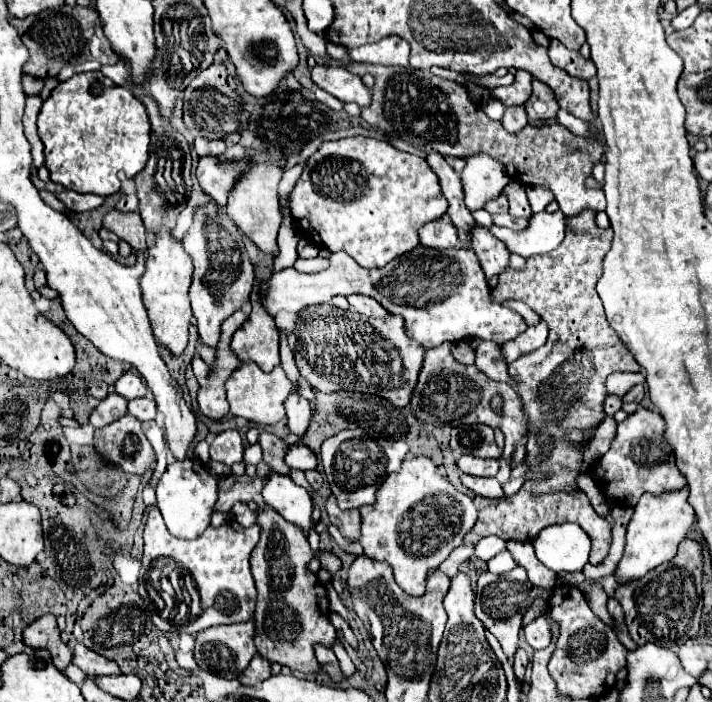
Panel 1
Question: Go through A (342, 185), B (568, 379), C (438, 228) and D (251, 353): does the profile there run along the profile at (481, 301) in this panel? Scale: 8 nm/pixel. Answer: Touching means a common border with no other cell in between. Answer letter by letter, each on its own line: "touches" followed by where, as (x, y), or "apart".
A: touches (373, 267)
B: touches (492, 299)
C: touches (437, 248)
D: touches (266, 309)

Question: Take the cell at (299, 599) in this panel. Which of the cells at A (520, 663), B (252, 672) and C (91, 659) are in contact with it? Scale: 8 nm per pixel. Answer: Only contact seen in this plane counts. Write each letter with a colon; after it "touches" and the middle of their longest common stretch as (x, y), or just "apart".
A: apart
B: touches (264, 658)
C: apart

